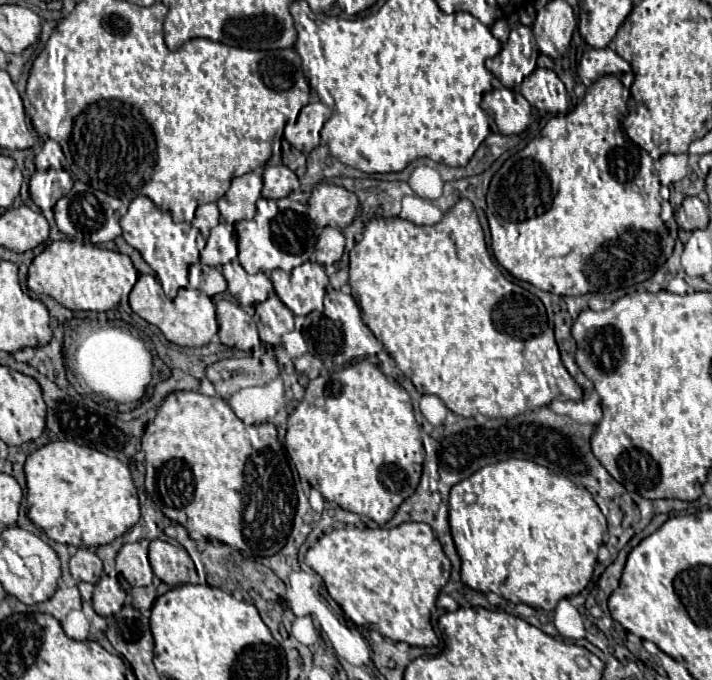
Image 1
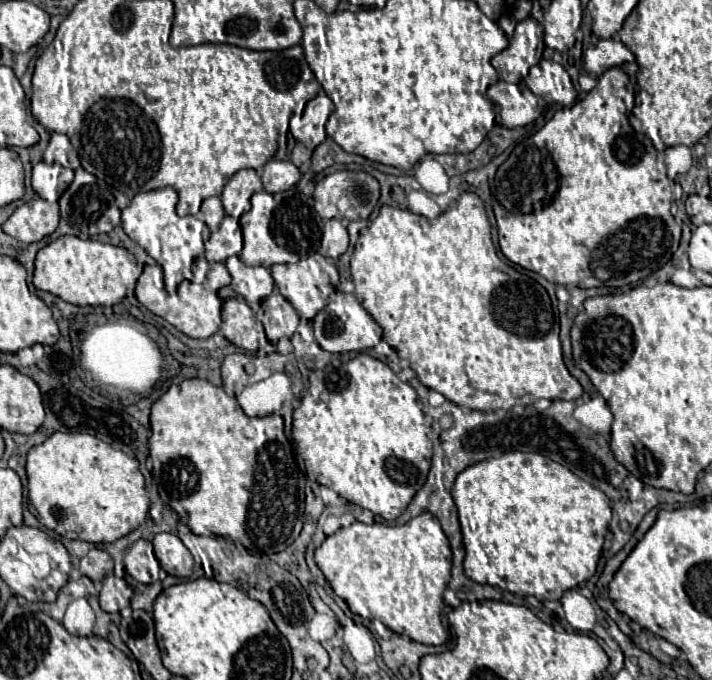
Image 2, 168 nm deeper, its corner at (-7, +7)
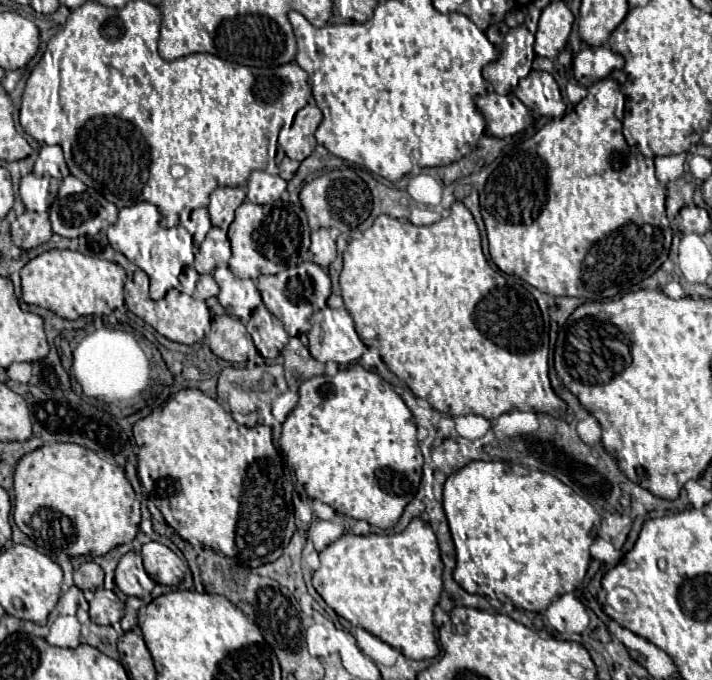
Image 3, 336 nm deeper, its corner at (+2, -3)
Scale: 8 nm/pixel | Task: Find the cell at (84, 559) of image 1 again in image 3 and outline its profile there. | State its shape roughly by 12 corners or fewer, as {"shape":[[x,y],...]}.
{"shape":[[95,562],[75,570],[75,586],[95,592],[103,586],[103,570]]}

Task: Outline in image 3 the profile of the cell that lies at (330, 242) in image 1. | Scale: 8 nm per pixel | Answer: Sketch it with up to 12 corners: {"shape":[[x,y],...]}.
{"shape":[[327,228],[311,234],[311,260],[323,270],[335,260]]}

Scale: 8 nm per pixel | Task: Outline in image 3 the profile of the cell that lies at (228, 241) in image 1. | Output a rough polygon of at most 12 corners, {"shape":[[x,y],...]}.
{"shape":[[211,228],[195,254],[195,270],[211,274],[231,258],[227,232]]}

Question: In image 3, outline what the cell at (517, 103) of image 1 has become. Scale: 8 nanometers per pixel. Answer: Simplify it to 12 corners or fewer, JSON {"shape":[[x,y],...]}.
{"shape":[[489,92],[475,102],[495,138],[533,122],[513,92]]}

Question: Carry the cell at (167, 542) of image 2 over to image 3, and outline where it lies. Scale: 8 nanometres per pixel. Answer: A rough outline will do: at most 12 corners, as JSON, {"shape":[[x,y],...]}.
{"shape":[[147,542],[141,550],[147,574],[177,586],[187,564],[165,544]]}

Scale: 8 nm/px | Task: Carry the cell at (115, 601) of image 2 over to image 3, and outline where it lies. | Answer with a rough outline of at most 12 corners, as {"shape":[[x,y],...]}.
{"shape":[[98,588],[89,616],[98,625],[112,625],[124,604],[112,590]]}

